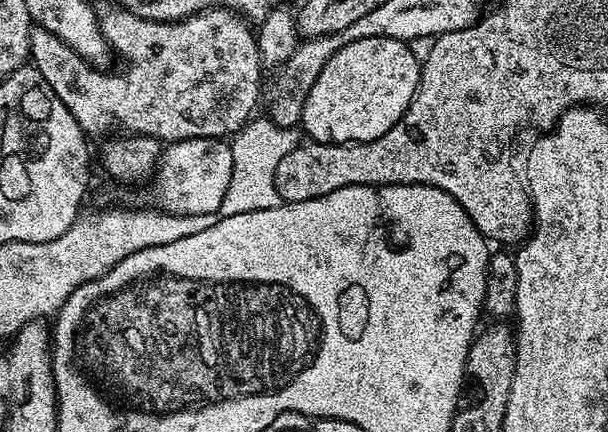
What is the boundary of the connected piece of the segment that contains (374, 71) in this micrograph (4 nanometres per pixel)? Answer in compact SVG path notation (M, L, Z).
M388 36L381 38L361 38L341 46L329 62L317 74L317 82L305 98L301 127L316 144L364 144L385 135L405 114L409 102L415 96L419 85L421 61L413 58L413 50L406 40L394 40Z

